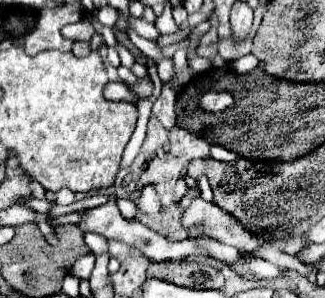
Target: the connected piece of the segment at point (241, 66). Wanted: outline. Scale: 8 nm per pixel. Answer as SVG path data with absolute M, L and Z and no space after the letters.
M252 54L245 55L239 58L239 61L229 63L228 65L234 68L237 74L245 74L255 69L259 64L259 60Z

